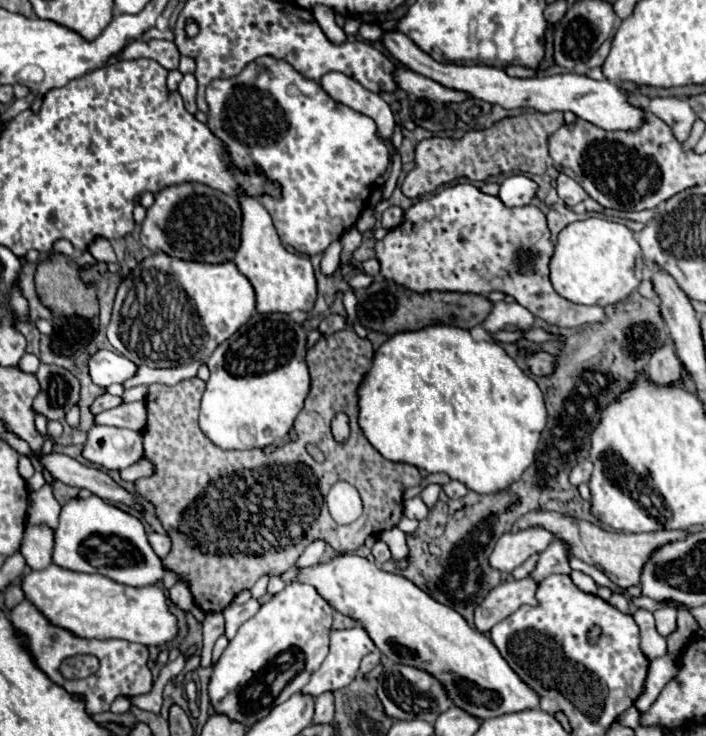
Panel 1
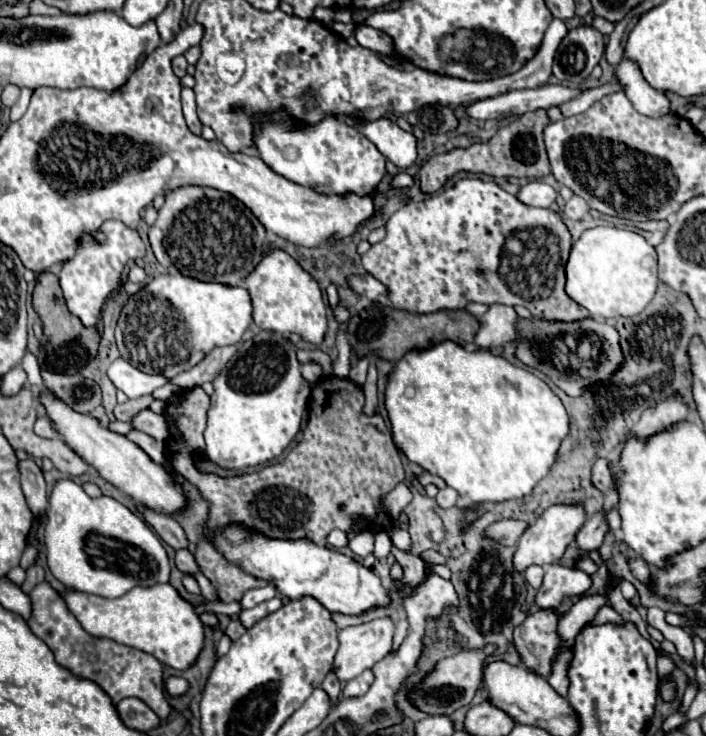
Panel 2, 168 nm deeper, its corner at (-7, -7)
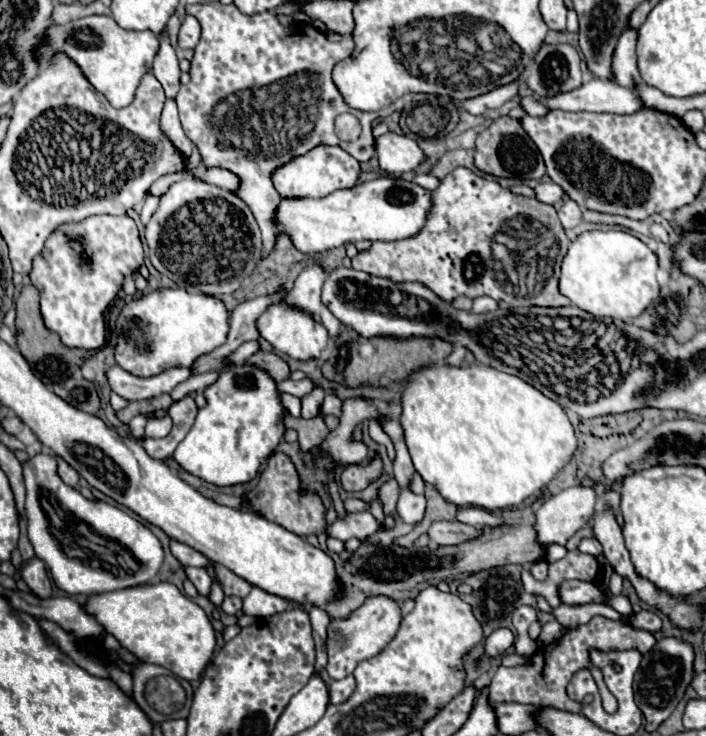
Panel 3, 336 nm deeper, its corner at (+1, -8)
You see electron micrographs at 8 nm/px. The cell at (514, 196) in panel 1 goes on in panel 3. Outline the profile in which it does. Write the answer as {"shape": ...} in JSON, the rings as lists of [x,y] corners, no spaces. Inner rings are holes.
{"shape":[[[552,180],[550,182],[540,182],[534,190],[536,190],[536,198],[544,204],[556,204],[564,196],[564,190]]]}

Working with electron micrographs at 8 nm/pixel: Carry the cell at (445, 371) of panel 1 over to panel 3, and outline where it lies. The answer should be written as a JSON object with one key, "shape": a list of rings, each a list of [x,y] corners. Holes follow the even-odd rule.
{"shape":[[[472,364],[470,368],[456,368],[456,366],[432,366],[432,368],[422,368],[420,372],[414,372],[410,376],[410,384],[404,388],[402,392],[402,416],[400,416],[400,424],[404,428],[404,436],[406,436],[406,446],[410,450],[412,462],[416,472],[424,478],[424,482],[432,484],[446,502],[452,502],[456,506],[478,506],[484,510],[504,510],[504,508],[512,508],[522,504],[526,498],[530,498],[534,492],[538,492],[540,488],[544,488],[570,460],[572,454],[576,452],[578,440],[574,434],[574,428],[564,412],[564,408],[546,398],[540,390],[536,390],[534,386],[526,384],[524,380],[512,376],[512,374],[504,374],[494,370],[492,366],[482,366],[482,364]]]}

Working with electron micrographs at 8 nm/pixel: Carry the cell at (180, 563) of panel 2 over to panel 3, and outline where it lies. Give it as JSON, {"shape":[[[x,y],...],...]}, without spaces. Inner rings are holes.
{"shape":[[[186,568],[186,576],[192,580],[192,584],[198,588],[200,596],[208,596],[210,588],[212,588],[212,578],[208,572],[204,572],[204,568]]]}

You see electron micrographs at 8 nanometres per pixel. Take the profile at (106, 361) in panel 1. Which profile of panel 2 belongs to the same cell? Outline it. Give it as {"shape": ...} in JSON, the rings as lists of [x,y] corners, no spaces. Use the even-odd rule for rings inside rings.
{"shape":[[[116,359],[108,367],[108,377],[114,383],[114,387],[124,391],[130,399],[150,395],[154,389],[168,383],[168,379],[164,375],[146,375],[124,359]]]}

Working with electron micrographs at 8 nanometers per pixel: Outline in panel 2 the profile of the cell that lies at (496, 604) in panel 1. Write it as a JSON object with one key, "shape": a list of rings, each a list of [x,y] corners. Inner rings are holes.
{"shape":[[[560,565],[544,567],[544,581],[536,593],[536,607],[558,607],[566,595],[584,595],[590,589],[590,577],[584,571]]]}

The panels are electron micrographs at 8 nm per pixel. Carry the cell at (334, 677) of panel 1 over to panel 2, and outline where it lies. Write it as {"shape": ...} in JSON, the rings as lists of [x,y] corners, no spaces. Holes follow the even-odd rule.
{"shape":[[[390,617],[342,629],[338,635],[340,647],[334,659],[334,673],[338,681],[352,681],[364,669],[382,661],[392,649],[392,637],[394,621]]]}

